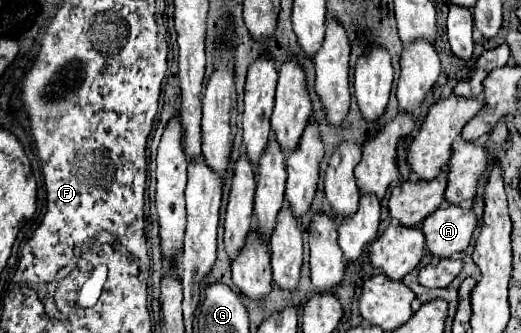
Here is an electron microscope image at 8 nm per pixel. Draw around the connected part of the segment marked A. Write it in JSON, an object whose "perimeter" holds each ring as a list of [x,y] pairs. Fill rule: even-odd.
{"perimeter":[[[442,205],[432,215],[428,215],[420,229],[426,237],[426,251],[432,257],[452,257],[462,253],[474,233],[476,215],[470,207]]]}

